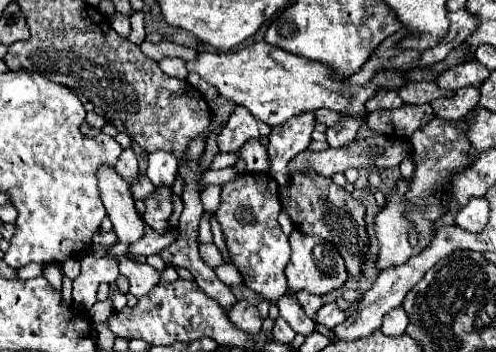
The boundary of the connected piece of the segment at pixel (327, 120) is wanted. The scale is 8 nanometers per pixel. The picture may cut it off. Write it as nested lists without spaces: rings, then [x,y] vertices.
[[[317,109],[315,111],[315,117],[317,117],[317,123],[323,123],[323,125],[331,125],[339,119],[339,113],[337,111],[331,111],[331,109]]]

